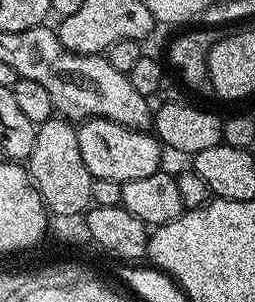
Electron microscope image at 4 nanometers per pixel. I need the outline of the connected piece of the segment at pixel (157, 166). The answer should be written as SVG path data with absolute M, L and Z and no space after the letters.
M96 116L92 120L83 121L76 128L76 132L82 159L93 181L113 180L113 185L119 186L161 171L162 145L155 135L149 134L147 131L127 128L118 122L110 122L106 118Z

